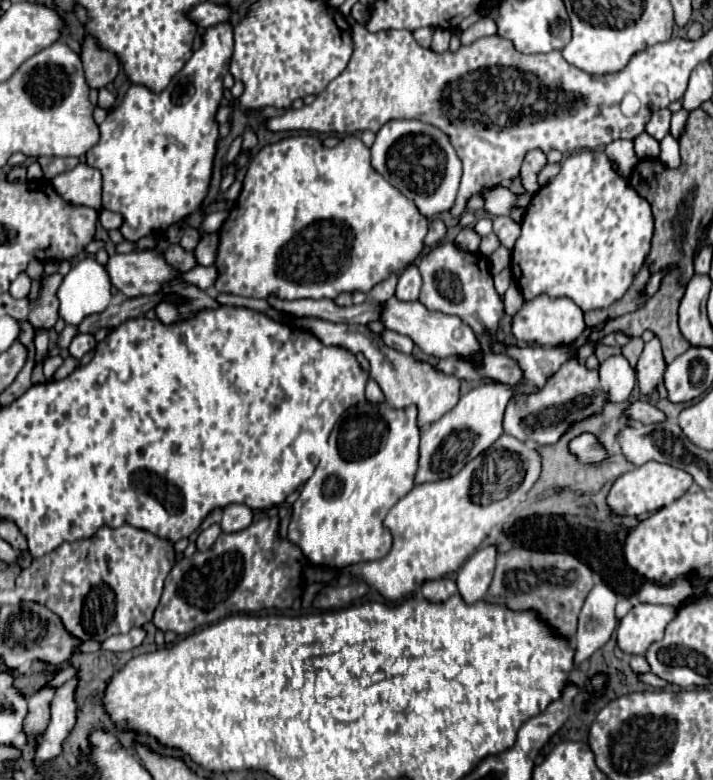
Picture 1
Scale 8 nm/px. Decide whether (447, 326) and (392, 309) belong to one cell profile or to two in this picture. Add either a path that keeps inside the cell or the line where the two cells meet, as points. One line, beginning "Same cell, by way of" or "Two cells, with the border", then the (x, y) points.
Same cell, by way of (444, 335)

